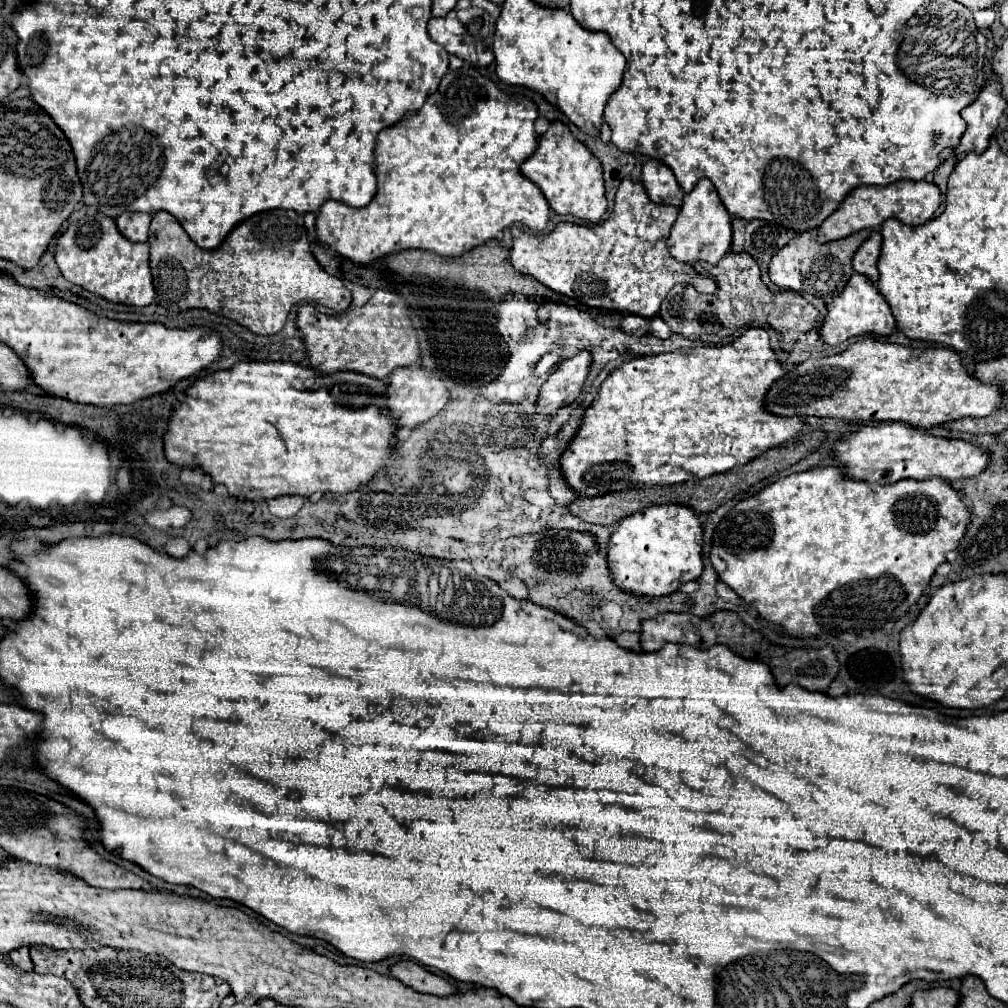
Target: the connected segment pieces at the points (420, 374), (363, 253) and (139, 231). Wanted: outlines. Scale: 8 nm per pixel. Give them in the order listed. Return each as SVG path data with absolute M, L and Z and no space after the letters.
M409 366L409 368L397 368L389 376L389 414L397 418L397 426L419 426L433 418L439 410L445 408L449 402L449 390L445 388L445 382L435 370L423 368L423 366Z
M463 66L459 70L451 70L439 84L437 92L431 94L425 104L417 110L417 112L407 112L403 116L401 122L389 126L387 130L381 130L377 134L377 178L379 178L379 190L375 194L375 198L371 200L369 206L363 206L363 208L351 208L351 206L345 206L341 202L335 202L335 200L329 200L321 206L319 214L317 214L317 222L315 222L315 228L317 228L317 242L325 244L325 246L331 246L335 248L343 258L349 258L351 262L355 264L369 264L373 262L375 258L381 258L385 254L391 254L391 252L399 252L399 250L405 250L405 248L421 248L421 250L431 250L435 254L441 254L441 256L461 256L463 252L471 250L473 246L479 246L479 244L485 244L487 240L495 238L501 230L505 230L507 226L511 224L525 224L529 226L531 230L539 232L547 226L549 222L549 214L551 214L551 208L541 192L541 188L535 188L535 184L531 184L531 180L527 176L521 174L521 164L535 152L537 148L537 132L535 132L535 118L539 116L537 112L537 106L533 100L521 96L521 94L507 94L503 92L493 80L489 78L483 78L481 74L477 74L477 70L473 66Z
M123 212L115 218L119 232L131 242L147 242L151 214L145 212Z

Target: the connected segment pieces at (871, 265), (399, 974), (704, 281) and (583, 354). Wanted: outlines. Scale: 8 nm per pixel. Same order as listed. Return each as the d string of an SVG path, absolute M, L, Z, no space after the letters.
M873 230L871 236L865 240L865 244L861 244L861 248L855 252L853 268L859 274L865 274L869 280L877 282L879 280L879 272L877 272L879 254L881 254L881 232Z
M401 960L391 966L391 976L401 980L405 986L423 992L423 994L435 994L435 996L447 996L455 992L455 986L451 986L441 976L425 970L413 960Z
M625 178L619 184L615 208L605 222L589 226L561 222L545 236L513 234L511 264L557 294L575 298L581 304L649 318L659 312L661 302L679 282L691 284L705 294L717 290L713 278L697 274L691 266L669 256L667 238L677 214L677 206L653 204L641 182Z
M581 350L573 358L559 362L557 370L547 378L539 392L537 404L543 414L555 414L559 408L573 404L581 396L591 362L593 354L589 350Z

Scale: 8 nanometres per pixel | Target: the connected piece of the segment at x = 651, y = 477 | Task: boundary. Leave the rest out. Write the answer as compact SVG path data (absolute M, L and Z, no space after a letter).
M749 328L735 342L721 348L705 346L695 354L661 352L625 362L601 384L599 394L585 412L575 440L561 458L567 484L581 496L601 496L655 484L677 484L727 472L751 462L771 448L797 440L805 426L801 418L781 418L765 412L765 392L769 392L773 380L779 380L785 372L787 370L769 346L765 328Z

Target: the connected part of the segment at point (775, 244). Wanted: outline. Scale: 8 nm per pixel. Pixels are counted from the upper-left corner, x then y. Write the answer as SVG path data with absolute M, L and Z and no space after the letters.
M733 218L733 242L731 242L731 250L733 252L747 252L755 258L755 262L761 268L761 278L765 282L765 286L773 292L777 292L777 284L771 282L767 266L771 256L783 248L789 240L793 240L797 236L797 232L785 228L785 226L777 226L777 224L769 224L765 220L741 220L741 218Z

